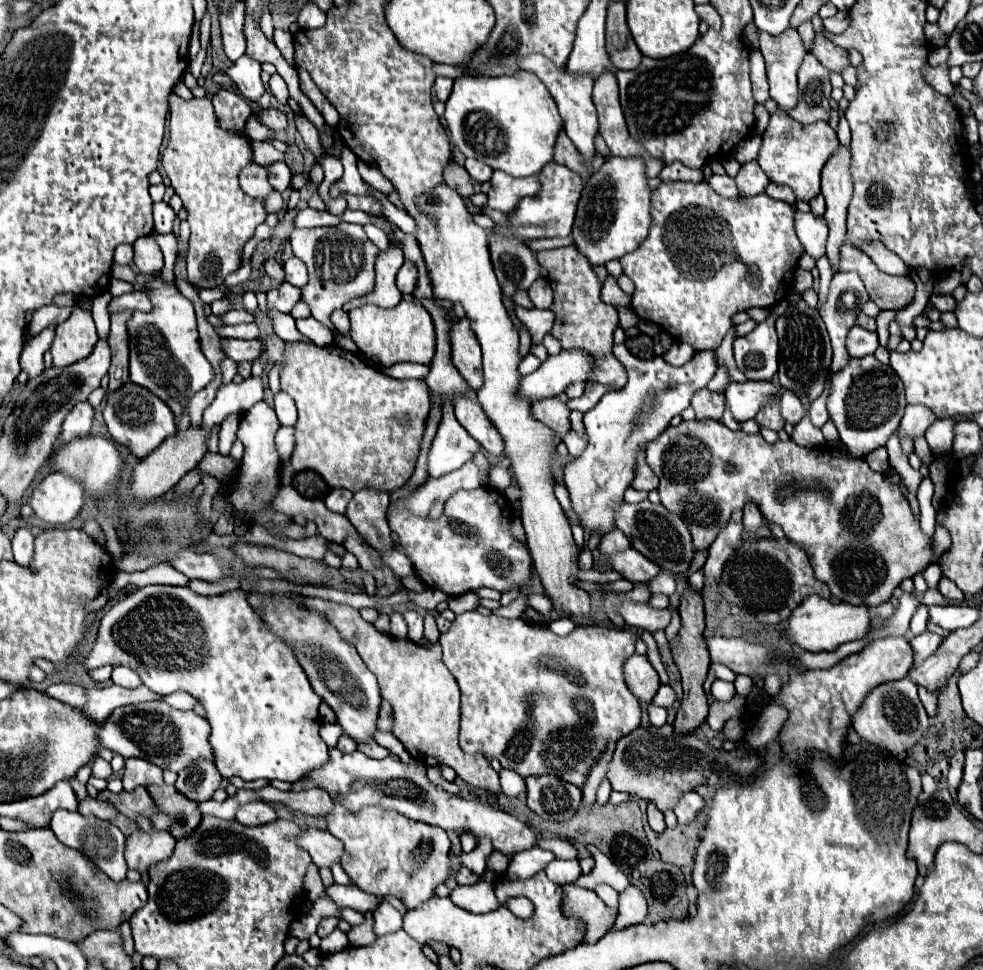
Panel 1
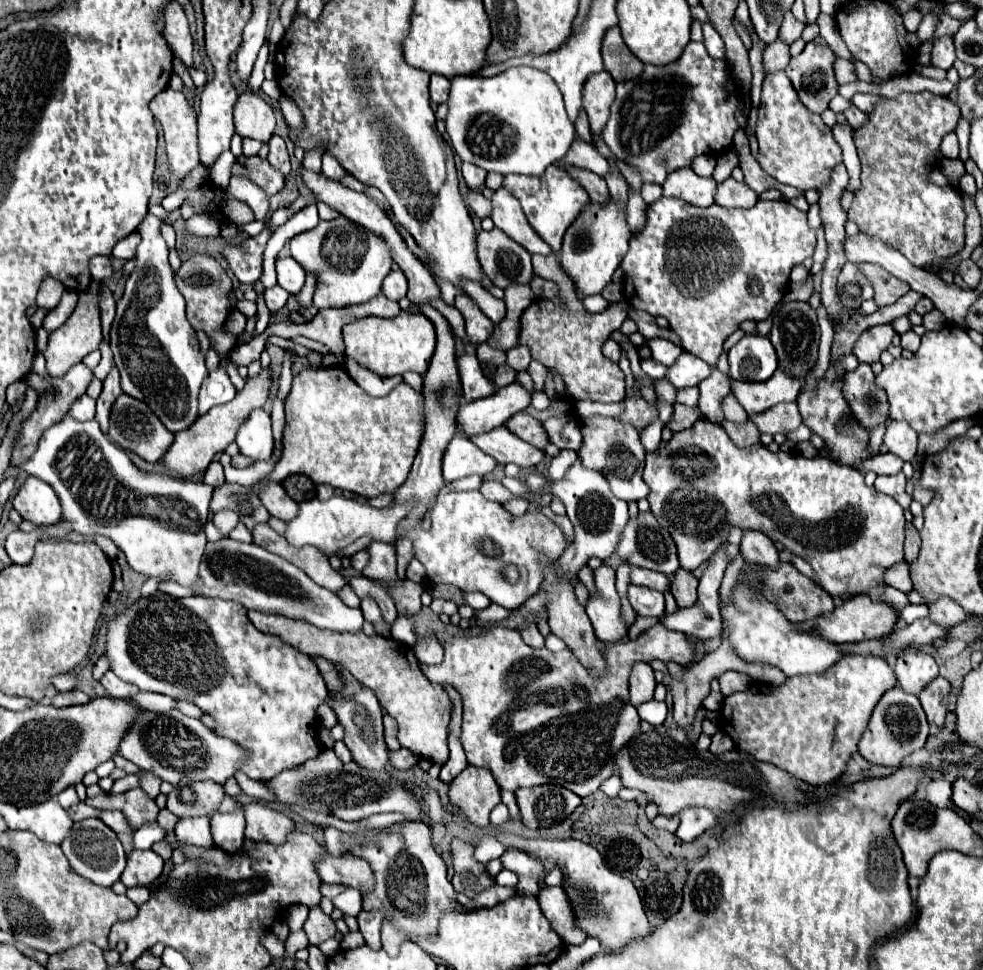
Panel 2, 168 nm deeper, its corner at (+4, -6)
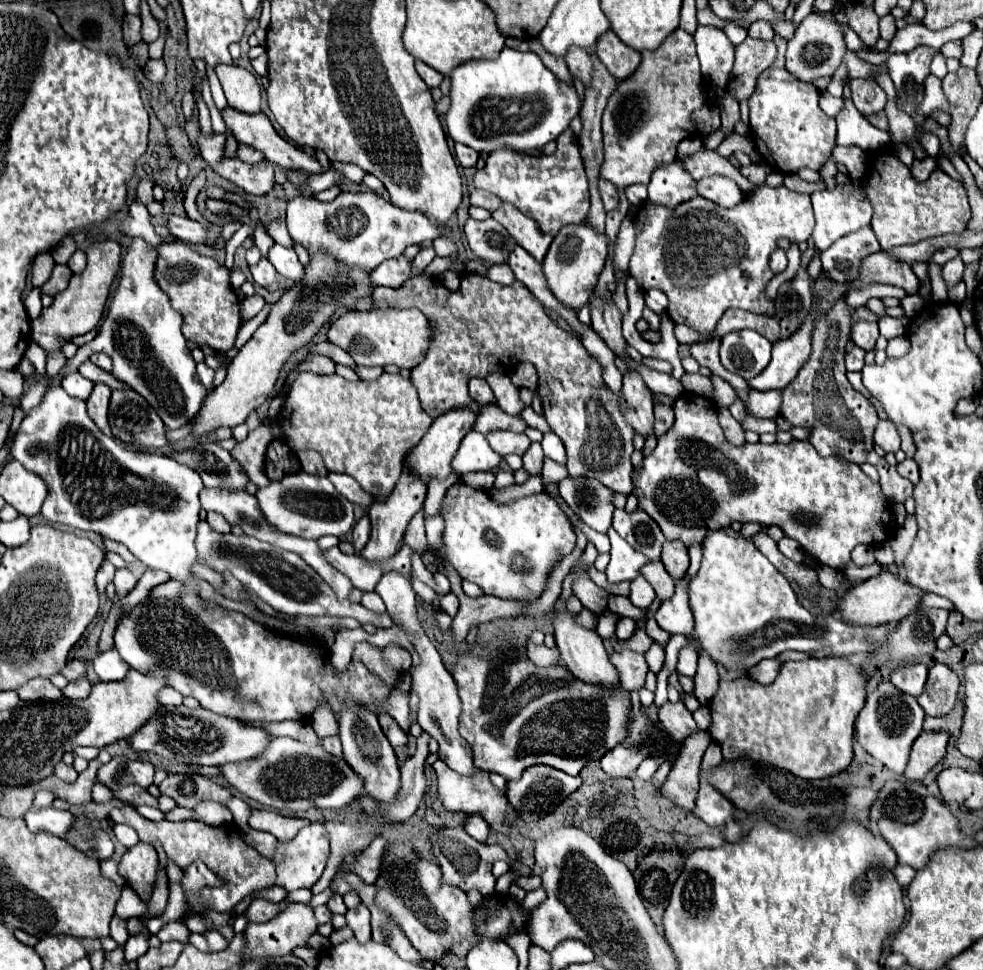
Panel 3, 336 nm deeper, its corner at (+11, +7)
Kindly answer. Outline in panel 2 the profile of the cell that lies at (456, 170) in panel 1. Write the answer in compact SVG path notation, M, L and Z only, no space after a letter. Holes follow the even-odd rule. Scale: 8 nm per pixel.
M470 191L465 202L479 218L487 218L491 212L491 202L487 198L483 198L483 194L475 194L475 192Z

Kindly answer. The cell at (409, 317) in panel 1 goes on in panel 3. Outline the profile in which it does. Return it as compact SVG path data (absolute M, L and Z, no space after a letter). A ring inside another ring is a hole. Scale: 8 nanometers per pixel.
M416 307L410 309L374 309L366 313L348 311L338 317L328 329L328 341L344 349L356 365L366 367L384 367L398 365L400 369L414 369L428 351L430 341L430 325L424 313Z

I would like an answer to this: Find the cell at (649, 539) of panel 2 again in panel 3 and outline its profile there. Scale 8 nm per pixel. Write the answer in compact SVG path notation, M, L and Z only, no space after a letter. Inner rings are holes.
M616 509L612 525L618 531L618 535L630 543L630 547L634 547L652 561L660 559L660 551L666 537L646 511L636 509L628 513L626 509Z

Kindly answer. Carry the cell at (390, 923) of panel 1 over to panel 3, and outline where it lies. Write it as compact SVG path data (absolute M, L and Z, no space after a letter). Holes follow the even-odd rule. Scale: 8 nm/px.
M360 903L356 909L348 909L346 921L360 943L370 941L370 911L364 903Z

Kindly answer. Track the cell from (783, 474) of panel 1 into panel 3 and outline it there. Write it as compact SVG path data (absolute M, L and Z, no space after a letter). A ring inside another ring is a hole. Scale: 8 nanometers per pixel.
M692 393L676 399L674 425L658 439L656 449L644 457L642 465L634 469L632 481L638 507L660 525L668 541L682 541L686 547L702 543L708 531L728 527L732 521L754 521L762 527L778 525L786 537L802 545L806 555L820 565L842 571L850 563L850 553L856 545L884 543L892 531L892 515L880 483L864 475L858 465L840 457L820 457L810 441L792 441L788 445L732 445L720 429L714 401Z

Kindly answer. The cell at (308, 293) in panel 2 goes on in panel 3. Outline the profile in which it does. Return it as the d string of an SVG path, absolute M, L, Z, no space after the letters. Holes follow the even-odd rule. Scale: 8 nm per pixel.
M280 219L270 221L270 223L268 223L268 227L266 227L266 231L268 231L268 235L270 235L276 243L280 243L280 245L284 245L284 247L290 247L290 249L294 249L294 241L290 239L288 229L286 229L286 223L284 223L284 221L280 221Z

